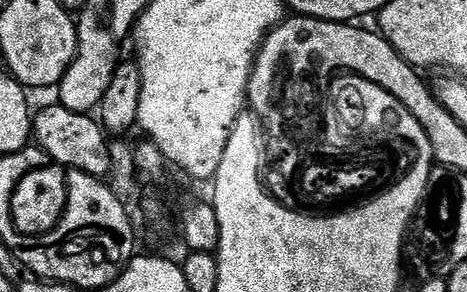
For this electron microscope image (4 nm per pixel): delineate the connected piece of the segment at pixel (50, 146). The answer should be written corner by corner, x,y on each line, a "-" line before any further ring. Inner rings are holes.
59,104
53,106
44,106
41,110
35,111
32,120
32,133
34,135
34,142
39,149
43,150
48,155
53,163
64,166
65,171
81,170
90,176
99,178
101,180
107,179
110,168
108,145
109,139
106,137
106,131
99,121
91,113
79,114
71,111

